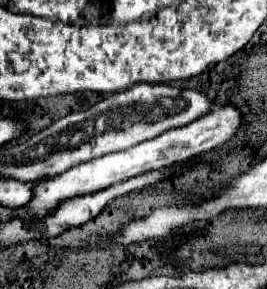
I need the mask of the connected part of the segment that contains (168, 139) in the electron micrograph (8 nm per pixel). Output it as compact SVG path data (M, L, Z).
M215 106L203 118L199 118L199 120L187 124L187 126L167 130L167 132L161 134L161 138L141 142L141 144L137 144L129 150L123 150L123 152L115 152L115 154L107 154L107 156L101 156L101 158L95 158L95 160L89 160L89 162L81 162L81 164L69 168L67 172L51 178L51 180L39 182L37 190L35 190L35 198L27 206L17 210L17 214L27 214L27 216L41 218L41 214L51 212L65 198L71 198L71 196L77 196L77 194L91 194L91 192L103 190L107 186L113 186L117 182L129 180L133 176L139 176L139 174L151 172L151 170L165 170L169 166L191 160L197 154L209 152L209 150L219 148L221 144L225 144L229 138L233 138L239 132L239 126L243 122L245 122L245 116L239 112L239 108L235 108L235 106Z

